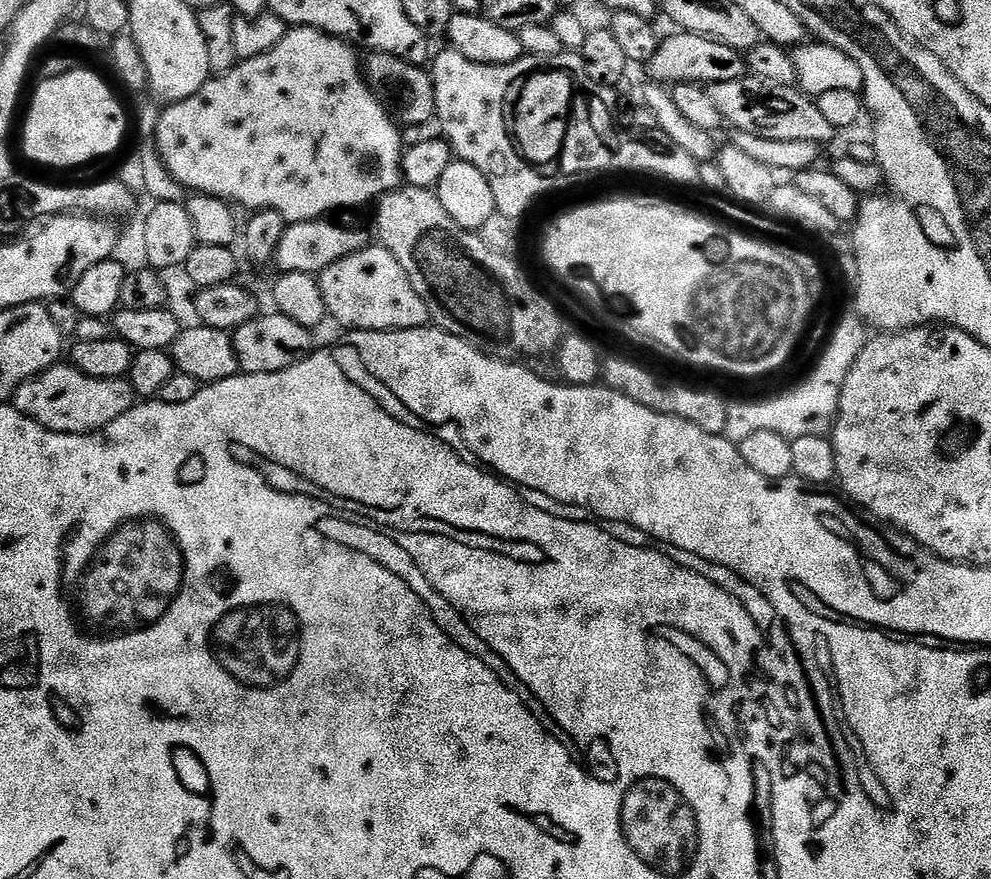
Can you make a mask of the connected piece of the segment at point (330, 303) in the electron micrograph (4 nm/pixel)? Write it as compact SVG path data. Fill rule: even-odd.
M365 246L361 252L334 262L334 266L319 273L322 298L326 298L329 317L344 327L358 332L393 332L407 328L423 328L430 317L426 302L414 290L406 270L383 246Z

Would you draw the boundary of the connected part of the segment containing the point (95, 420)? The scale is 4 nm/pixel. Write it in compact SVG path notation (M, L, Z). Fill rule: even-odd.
M68 362L55 364L53 368L47 368L42 374L22 382L14 397L14 406L18 411L43 428L75 436L99 432L110 426L114 418L122 418L122 414L136 407L137 403L137 394L126 378L90 378L90 374L82 374L82 370L73 368Z

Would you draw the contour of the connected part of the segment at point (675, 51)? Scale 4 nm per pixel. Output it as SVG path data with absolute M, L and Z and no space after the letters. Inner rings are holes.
M683 30L677 36L665 35L660 41L654 58L648 61L646 71L653 81L665 86L677 84L721 84L742 80L746 75L745 53L734 50L734 46L726 46L721 40L713 40L710 36L700 36L696 32Z

